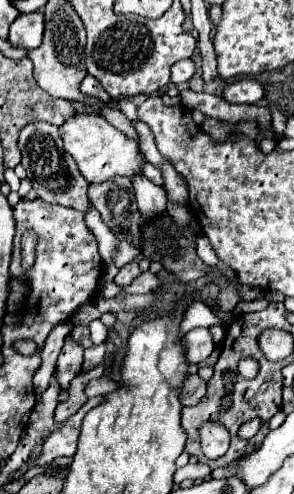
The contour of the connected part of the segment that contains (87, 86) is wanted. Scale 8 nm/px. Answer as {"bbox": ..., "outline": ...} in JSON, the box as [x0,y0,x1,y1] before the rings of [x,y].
{"bbox":[82,76,114,104],"outline":[[[86,76],[84,78],[84,82],[82,82],[82,92],[84,94],[88,94],[88,96],[96,96],[96,98],[100,98],[104,104],[108,104],[110,100],[114,100],[114,98],[110,98],[104,90],[102,90],[102,86],[100,86],[100,82],[94,78],[94,76]]]}

